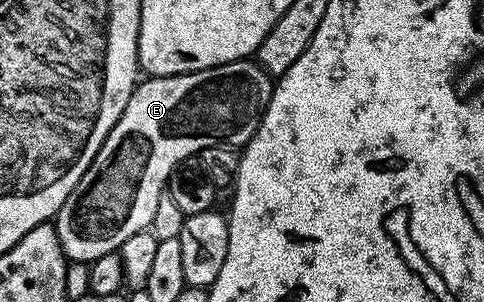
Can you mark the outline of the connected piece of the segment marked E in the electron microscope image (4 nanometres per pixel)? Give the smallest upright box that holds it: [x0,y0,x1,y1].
[55,60,274,264]

